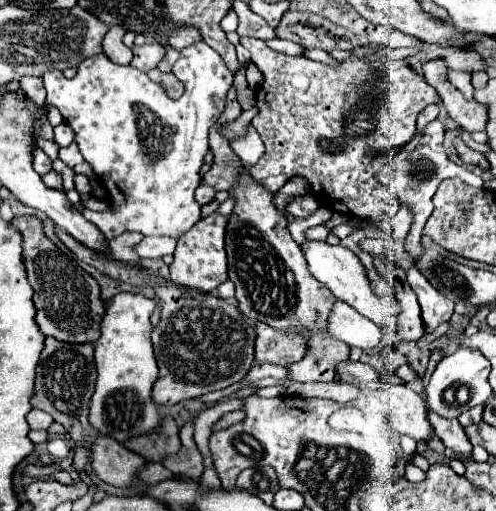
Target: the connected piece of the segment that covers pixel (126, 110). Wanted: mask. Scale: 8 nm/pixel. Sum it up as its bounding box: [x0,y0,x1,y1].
[43,44,233,240]

